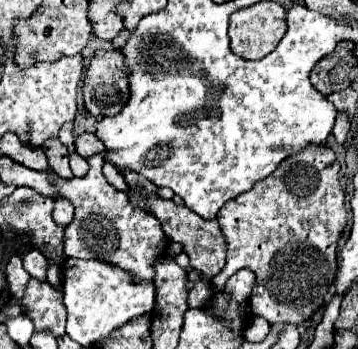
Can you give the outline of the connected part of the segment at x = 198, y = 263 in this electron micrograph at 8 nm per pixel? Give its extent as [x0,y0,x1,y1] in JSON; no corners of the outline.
[143,197,225,281]

